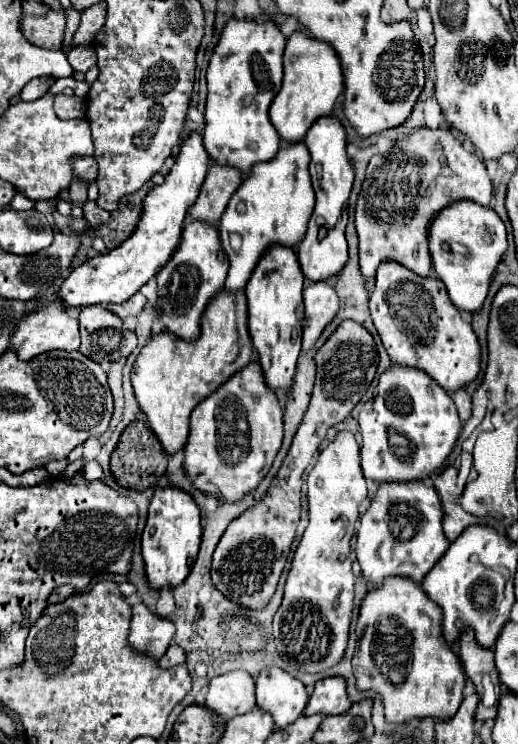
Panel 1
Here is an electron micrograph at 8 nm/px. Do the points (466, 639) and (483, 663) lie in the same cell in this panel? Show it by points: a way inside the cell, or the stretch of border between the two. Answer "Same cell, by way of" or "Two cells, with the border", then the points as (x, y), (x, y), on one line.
Same cell, by way of (472, 655)

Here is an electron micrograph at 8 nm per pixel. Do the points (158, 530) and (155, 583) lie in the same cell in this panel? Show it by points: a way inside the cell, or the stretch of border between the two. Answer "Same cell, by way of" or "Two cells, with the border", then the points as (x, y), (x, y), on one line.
Same cell, by way of (157, 536), (149, 544), (146, 550), (163, 570), (158, 579)

